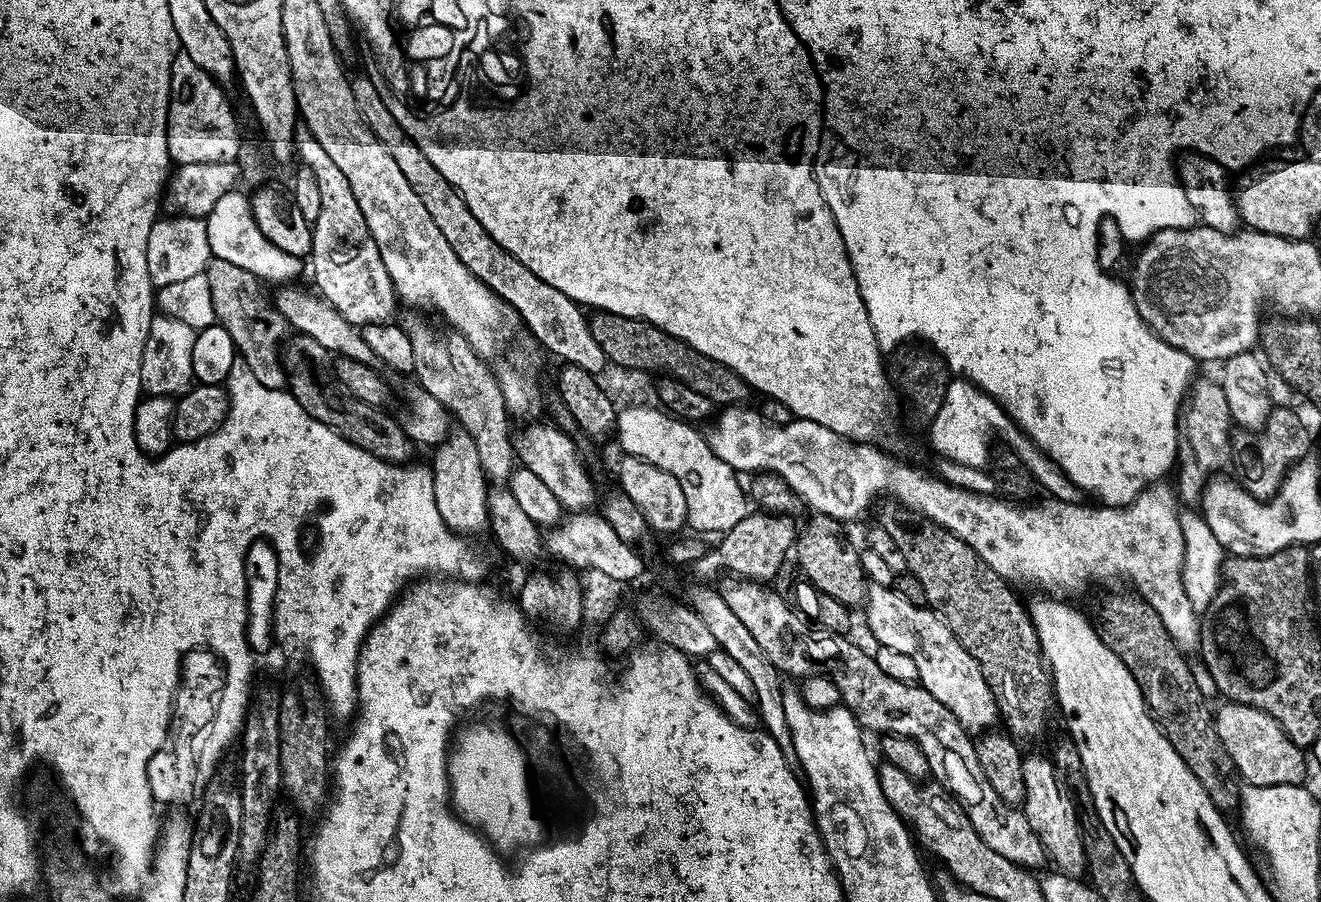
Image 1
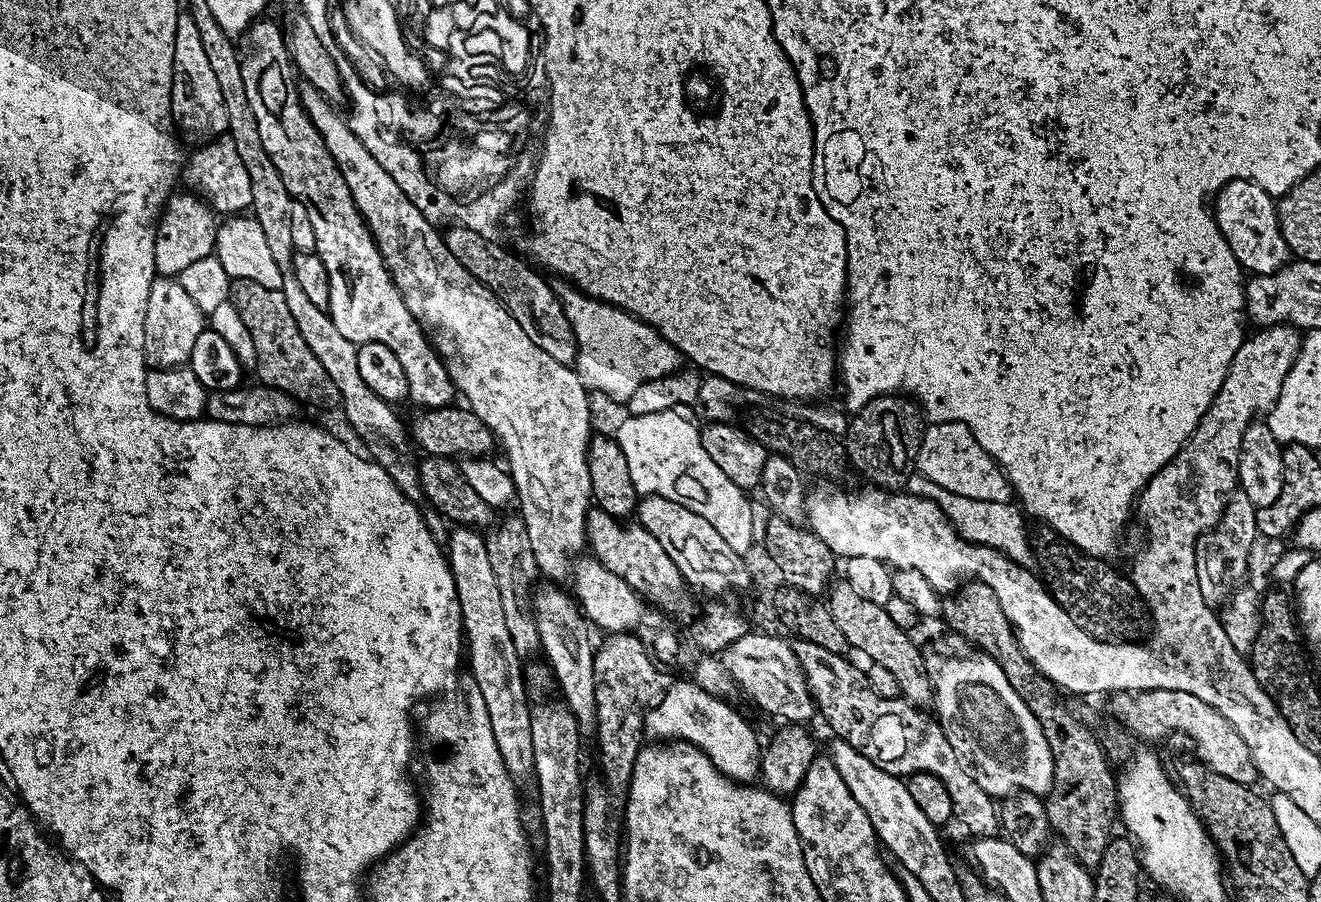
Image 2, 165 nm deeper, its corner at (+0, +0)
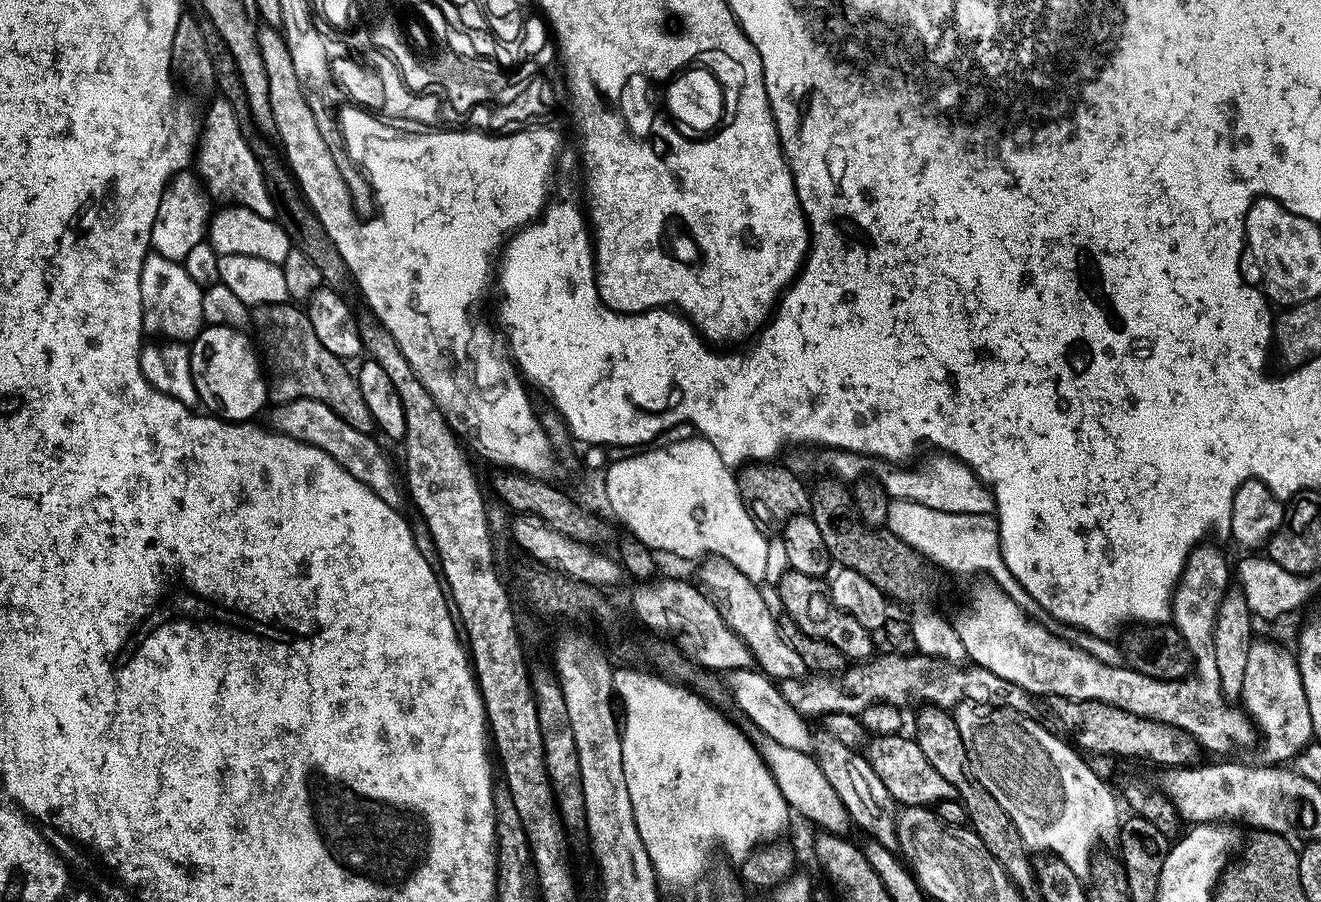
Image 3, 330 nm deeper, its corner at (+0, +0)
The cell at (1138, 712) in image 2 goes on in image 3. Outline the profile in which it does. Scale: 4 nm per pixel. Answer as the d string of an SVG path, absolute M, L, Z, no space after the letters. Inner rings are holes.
M1061 696L1047 697L1048 708L1064 723L1064 728L1069 732L1067 735L1071 741L1082 750L1086 748L1091 754L1101 754L1103 757L1117 758L1116 756L1141 756L1144 760L1153 760L1156 764L1162 764L1165 769L1188 766L1196 759L1198 745L1192 739L1189 732L1183 732L1180 728L1175 728L1169 724L1159 724L1156 720L1147 720L1138 714L1130 714L1121 708L1115 708L1102 702L1093 700L1067 700Z

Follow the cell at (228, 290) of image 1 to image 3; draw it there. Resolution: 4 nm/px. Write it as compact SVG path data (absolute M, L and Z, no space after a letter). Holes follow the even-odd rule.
M292 302L253 307L250 324L252 328L256 327L255 339L266 365L268 398L273 405L294 402L298 398L314 398L330 406L330 410L334 410L342 422L350 422L354 430L377 431L376 420L362 398L357 377L348 373L349 365L345 361L330 354L330 350L318 342L318 334L314 334L314 326L310 326L310 318L303 307Z

